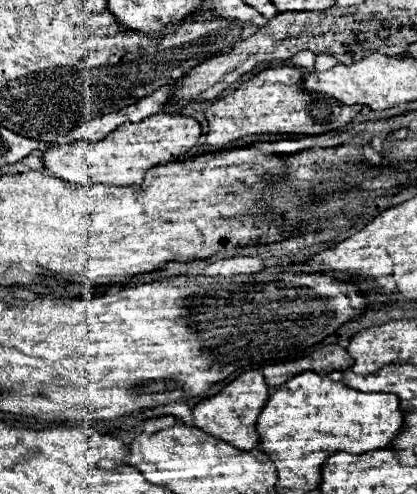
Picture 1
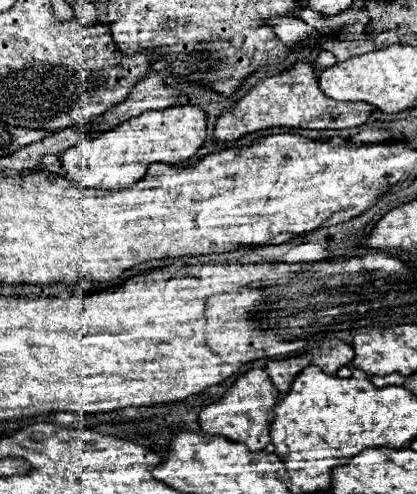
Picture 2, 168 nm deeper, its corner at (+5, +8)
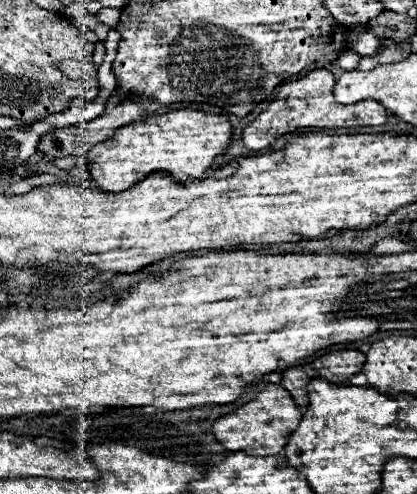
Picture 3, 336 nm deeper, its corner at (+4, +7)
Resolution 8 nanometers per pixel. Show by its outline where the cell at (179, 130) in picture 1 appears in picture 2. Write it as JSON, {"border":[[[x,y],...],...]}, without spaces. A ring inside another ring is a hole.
{"border":[[[171,106],[165,110],[143,112],[109,132],[101,132],[101,136],[93,140],[83,140],[81,144],[61,152],[61,166],[69,180],[101,190],[119,190],[131,188],[139,182],[147,166],[153,162],[169,162],[181,164],[189,156],[197,152],[207,134],[207,116],[201,108],[195,106]]]}

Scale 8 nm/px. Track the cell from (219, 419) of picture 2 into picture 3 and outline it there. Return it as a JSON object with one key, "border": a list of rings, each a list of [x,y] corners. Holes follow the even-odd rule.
{"border":[[[266,385],[258,399],[244,405],[244,413],[238,411],[220,417],[214,423],[214,435],[226,447],[226,451],[232,453],[244,451],[250,455],[278,455],[286,447],[288,437],[296,431],[298,423],[302,421],[302,415],[302,409],[296,407],[296,401],[282,385]]]}

